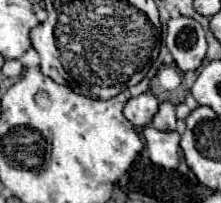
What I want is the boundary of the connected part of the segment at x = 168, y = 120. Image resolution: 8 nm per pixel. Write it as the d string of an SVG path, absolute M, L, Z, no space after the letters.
M159 102L159 110L157 110L157 114L155 114L151 124L157 130L175 130L175 122L177 122L175 106L171 102Z

